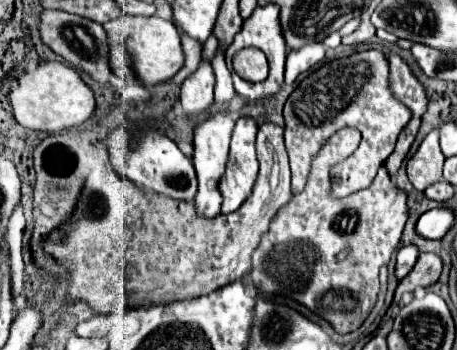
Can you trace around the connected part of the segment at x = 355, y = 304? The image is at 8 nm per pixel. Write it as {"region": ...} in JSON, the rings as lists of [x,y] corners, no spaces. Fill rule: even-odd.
{"region":[[[345,128],[339,134],[335,134],[319,152],[319,156],[313,160],[311,176],[305,186],[305,190],[297,196],[293,196],[291,204],[287,208],[281,208],[275,220],[271,222],[271,228],[267,234],[263,234],[261,244],[257,252],[253,254],[253,272],[249,282],[255,286],[261,286],[265,292],[277,292],[291,296],[305,304],[309,310],[315,314],[323,316],[333,324],[333,328],[339,334],[347,334],[357,330],[369,312],[373,310],[379,294],[379,268],[389,264],[393,252],[397,250],[405,224],[409,220],[409,206],[407,206],[407,194],[387,174],[385,166],[379,168],[377,178],[373,184],[365,190],[357,190],[349,194],[347,198],[333,198],[331,194],[331,180],[329,174],[325,172],[325,156],[337,156],[337,148],[351,146],[353,138],[353,128]],[[347,250],[345,260],[337,260],[337,254]]]}

